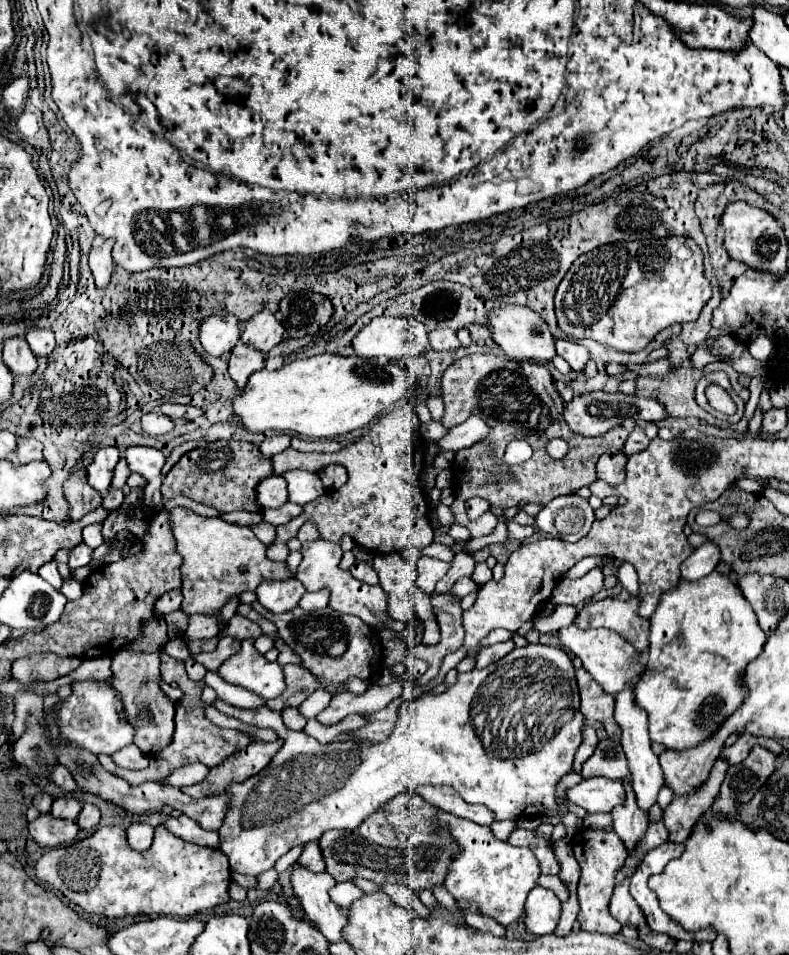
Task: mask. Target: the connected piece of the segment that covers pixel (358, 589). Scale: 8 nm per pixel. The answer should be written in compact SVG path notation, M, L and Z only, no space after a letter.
M314 540L314 542L304 542L300 552L304 556L304 560L300 564L300 582L310 592L328 588L332 592L332 610L358 616L364 622L368 622L368 626L372 626L372 628L380 628L390 618L386 614L386 594L380 586L368 586L368 584L356 580L350 572L344 572L338 568L338 562L342 558L340 546L336 546L332 542L324 542L324 540Z

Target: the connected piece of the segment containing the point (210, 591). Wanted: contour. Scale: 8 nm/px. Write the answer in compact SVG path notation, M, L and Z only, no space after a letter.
M176 506L168 510L168 520L172 526L172 534L176 538L178 552L184 558L184 564L180 568L182 570L180 590L184 596L182 612L186 612L188 616L206 614L206 616L220 618L220 610L230 598L236 598L246 590L256 590L258 584L264 580L288 580L290 578L290 572L284 562L272 562L266 558L266 546L254 536L254 532L248 526L230 524L230 522L224 522L222 518L204 518L184 506Z

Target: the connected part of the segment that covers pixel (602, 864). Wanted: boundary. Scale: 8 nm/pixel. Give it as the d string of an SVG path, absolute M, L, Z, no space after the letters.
M580 830L572 838L572 848L574 848L574 856L582 868L582 876L578 882L578 902L580 902L578 922L580 922L582 930L616 936L620 932L622 924L610 916L608 904L612 898L612 890L616 886L616 872L624 866L624 862L628 858L628 850L614 830L610 830L610 832Z

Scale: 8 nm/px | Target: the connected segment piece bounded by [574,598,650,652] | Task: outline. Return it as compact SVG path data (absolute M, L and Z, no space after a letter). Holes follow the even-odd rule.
M614 598L612 604L586 604L574 618L574 626L580 630L588 628L608 628L622 638L626 638L636 650L644 652L648 648L648 620L636 618L636 606L638 598L620 600ZM590 618L590 620L588 620Z

